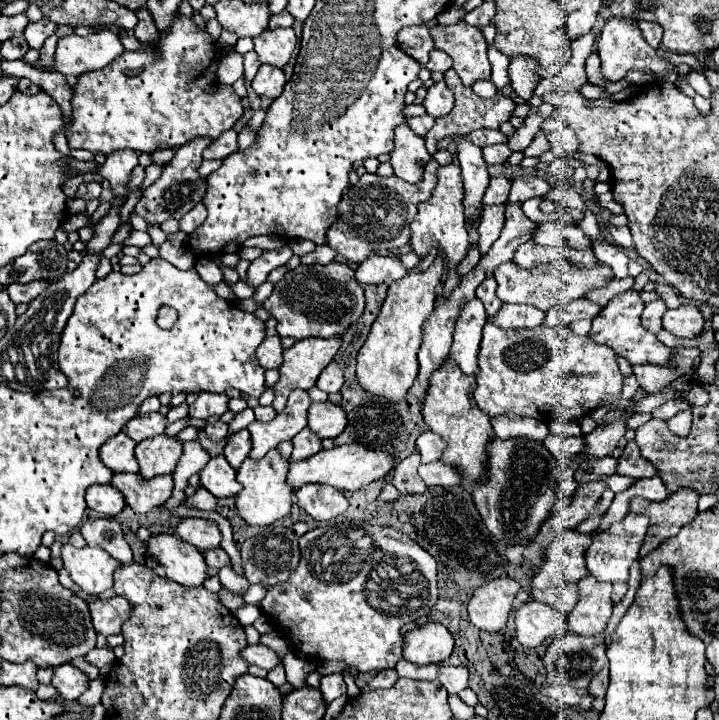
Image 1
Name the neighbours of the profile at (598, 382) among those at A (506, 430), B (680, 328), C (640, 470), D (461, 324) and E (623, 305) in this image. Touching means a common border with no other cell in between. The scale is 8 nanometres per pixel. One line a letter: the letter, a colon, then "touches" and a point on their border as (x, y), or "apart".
A: touches (521, 416)
B: apart
C: apart
D: touches (479, 347)
E: touches (602, 344)

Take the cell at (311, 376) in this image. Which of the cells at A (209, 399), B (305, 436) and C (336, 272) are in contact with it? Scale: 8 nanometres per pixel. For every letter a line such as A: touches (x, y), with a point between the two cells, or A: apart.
A: apart
B: apart
C: touches (319, 337)

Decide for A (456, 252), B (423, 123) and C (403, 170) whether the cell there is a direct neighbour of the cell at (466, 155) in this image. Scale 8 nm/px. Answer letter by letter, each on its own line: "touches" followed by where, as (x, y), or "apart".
A: touches (463, 192)
B: apart
C: apart

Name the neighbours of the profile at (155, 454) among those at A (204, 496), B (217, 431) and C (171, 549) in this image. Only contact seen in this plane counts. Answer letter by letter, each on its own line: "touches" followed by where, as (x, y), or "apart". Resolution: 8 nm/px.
A: apart
B: apart
C: apart

